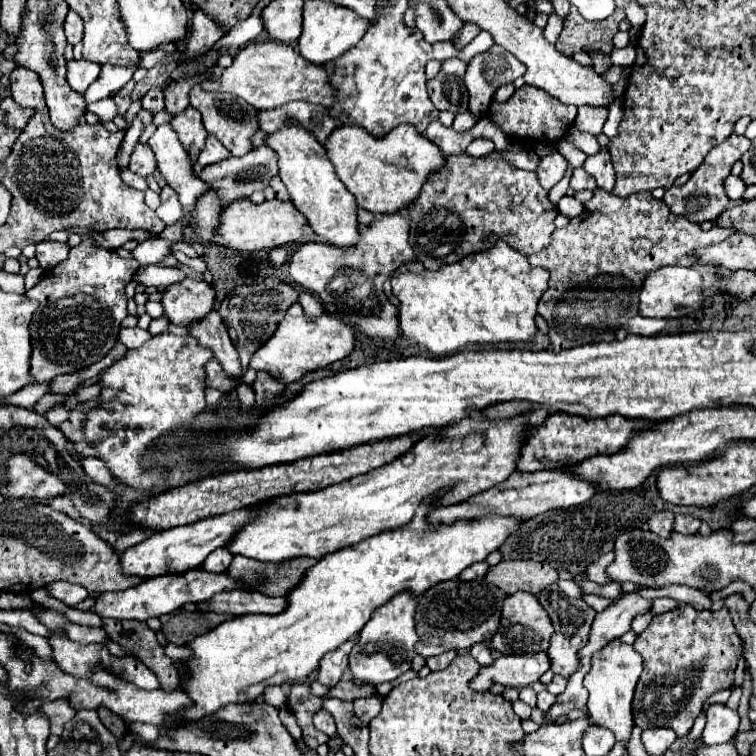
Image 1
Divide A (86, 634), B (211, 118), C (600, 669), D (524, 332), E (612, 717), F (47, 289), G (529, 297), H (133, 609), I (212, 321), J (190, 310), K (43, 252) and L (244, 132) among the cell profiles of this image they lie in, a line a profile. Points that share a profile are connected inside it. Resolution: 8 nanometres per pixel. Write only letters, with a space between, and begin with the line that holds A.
A
B L
C E
D G
F
H
I
J
K

